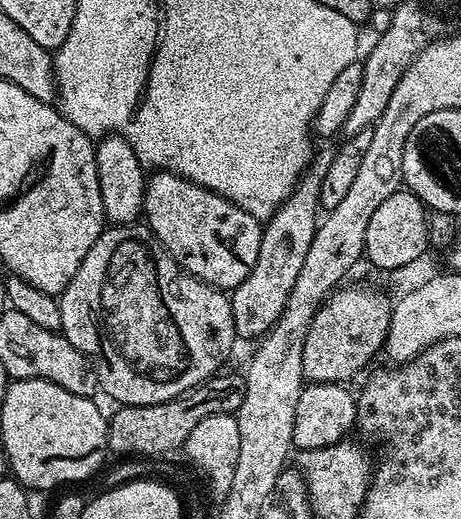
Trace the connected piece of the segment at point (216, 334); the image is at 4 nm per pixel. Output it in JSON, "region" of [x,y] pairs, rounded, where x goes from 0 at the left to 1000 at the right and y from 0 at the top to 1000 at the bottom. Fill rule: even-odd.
{"region":[[[241,434],[226,441],[210,457],[210,464],[202,464],[202,480],[193,480],[193,487],[184,487],[184,495],[176,503],[176,518],[167,518],[158,541],[150,541],[150,549],[139,557],[134,568],[126,570],[126,580],[132,595],[132,626],[137,628],[134,645],[174,680],[187,684],[197,694],[215,728],[221,759],[228,757],[236,767],[252,769],[252,778],[269,784],[362,776],[371,769],[380,769],[388,761],[399,761],[401,755],[430,746],[434,738],[447,738],[451,730],[460,728],[482,709],[475,705],[499,688],[501,667],[514,661],[499,574],[477,555],[458,553],[451,545],[438,545],[434,538],[421,538],[416,530],[395,522],[375,503],[371,489],[341,464],[341,457],[332,451],[325,437],[317,434]],[[245,696],[254,703],[275,703],[280,707],[275,715],[284,715],[297,726],[284,726],[289,734],[241,734],[236,738],[232,730],[241,730],[241,726],[219,726],[219,715],[228,707],[241,707]]]}

